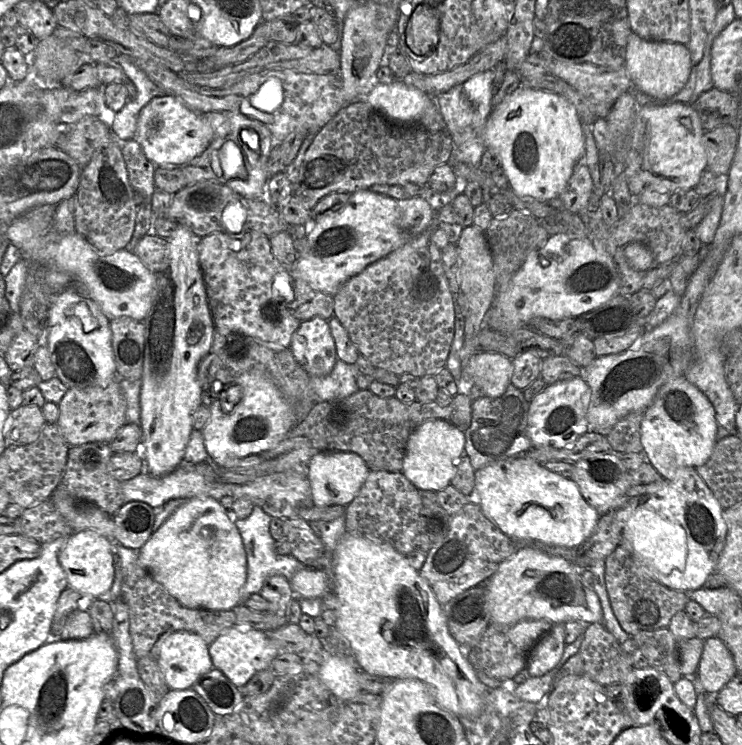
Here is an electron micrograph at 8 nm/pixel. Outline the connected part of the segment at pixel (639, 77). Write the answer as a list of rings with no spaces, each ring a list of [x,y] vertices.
[[[632,31],[627,43],[624,66],[635,88],[649,96],[665,99],[677,94],[683,88],[693,64],[686,45],[646,40]]]

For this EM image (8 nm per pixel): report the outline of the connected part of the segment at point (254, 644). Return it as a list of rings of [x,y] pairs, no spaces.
[[[238,624],[209,645],[209,655],[213,666],[237,688],[242,688],[257,672],[270,668],[279,654],[275,643],[267,633],[248,625]]]

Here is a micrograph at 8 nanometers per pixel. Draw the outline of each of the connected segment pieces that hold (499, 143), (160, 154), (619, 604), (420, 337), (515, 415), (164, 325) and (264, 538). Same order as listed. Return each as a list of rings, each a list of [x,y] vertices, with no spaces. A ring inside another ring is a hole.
[[[531,87],[518,88],[502,104],[494,107],[482,128],[482,139],[485,148],[493,148],[500,154],[501,166],[513,191],[519,197],[531,197],[543,202],[553,201],[560,196],[579,161],[584,159],[582,122],[575,106],[558,94]]]
[[[165,94],[153,98],[142,109],[134,138],[156,166],[182,166],[206,149],[214,139],[214,130],[205,114],[191,109],[174,95]]]
[[[622,540],[605,559],[605,583],[612,611],[622,629],[630,636],[640,631],[667,628],[671,618],[684,610],[690,600],[688,594],[667,588],[659,583],[627,549]]]
[[[428,231],[417,237],[410,238],[397,250],[367,266],[362,272],[350,278],[334,295],[333,316],[335,316],[345,327],[359,353],[365,356],[375,368],[383,368],[398,376],[404,373],[410,373],[422,378],[425,376],[435,376],[445,367],[451,351],[455,332],[456,296],[453,295],[449,288],[449,283],[442,266],[441,256],[442,250],[430,240]]]
[[[510,383],[501,397],[490,398],[485,396],[479,386],[473,385],[468,397],[472,401],[472,420],[465,431],[465,455],[469,457],[475,470],[529,453],[533,448],[528,436],[530,402],[525,399],[523,390]]]
[[[178,224],[177,228],[170,236],[167,241],[167,251],[166,256],[161,264],[161,268],[156,275],[156,294],[152,306],[149,310],[149,313],[143,320],[143,324],[145,326],[145,346],[144,346],[144,361],[143,361],[143,371],[140,379],[141,382],[141,392],[140,392],[140,420],[139,425],[142,432],[141,439],[141,449],[139,451],[140,456],[144,461],[144,473],[149,474],[154,477],[162,477],[167,475],[184,462],[184,455],[187,446],[187,442],[189,439],[189,435],[192,427],[192,417],[196,408],[201,404],[201,395],[202,389],[199,384],[197,370],[200,361],[206,356],[209,352],[211,352],[211,345],[213,342],[213,338],[215,335],[215,326],[213,322],[213,318],[211,315],[206,286],[202,274],[202,270],[199,263],[199,242],[200,237],[196,236],[187,226],[183,224]]]
[[[254,505],[252,514],[247,519],[235,521],[247,556],[247,579],[240,593],[240,604],[244,605],[251,595],[258,594],[268,578],[282,575],[290,580],[297,571],[307,567],[292,555],[279,555],[275,552],[276,542],[270,534],[271,520],[271,516]]]

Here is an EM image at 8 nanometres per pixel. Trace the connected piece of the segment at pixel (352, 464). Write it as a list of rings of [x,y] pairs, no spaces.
[[[328,451],[315,454],[310,459],[307,469],[312,491],[312,505],[316,507],[347,506],[359,493],[370,471],[365,461],[353,452]]]

